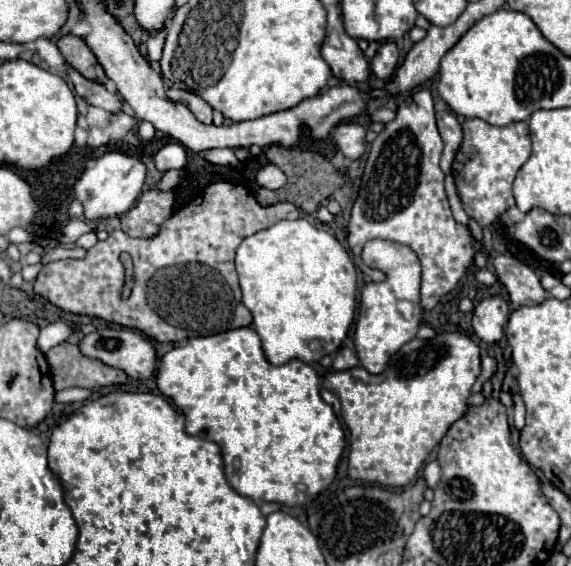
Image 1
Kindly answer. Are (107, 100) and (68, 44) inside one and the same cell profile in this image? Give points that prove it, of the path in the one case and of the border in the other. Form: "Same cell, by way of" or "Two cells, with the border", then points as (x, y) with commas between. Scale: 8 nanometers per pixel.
Two cells, with the border (68, 66), (74, 67), (79, 73), (81, 73), (81, 75), (83, 75), (83, 77), (86, 77), (91, 81), (96, 81), (97, 83), (104, 84)

